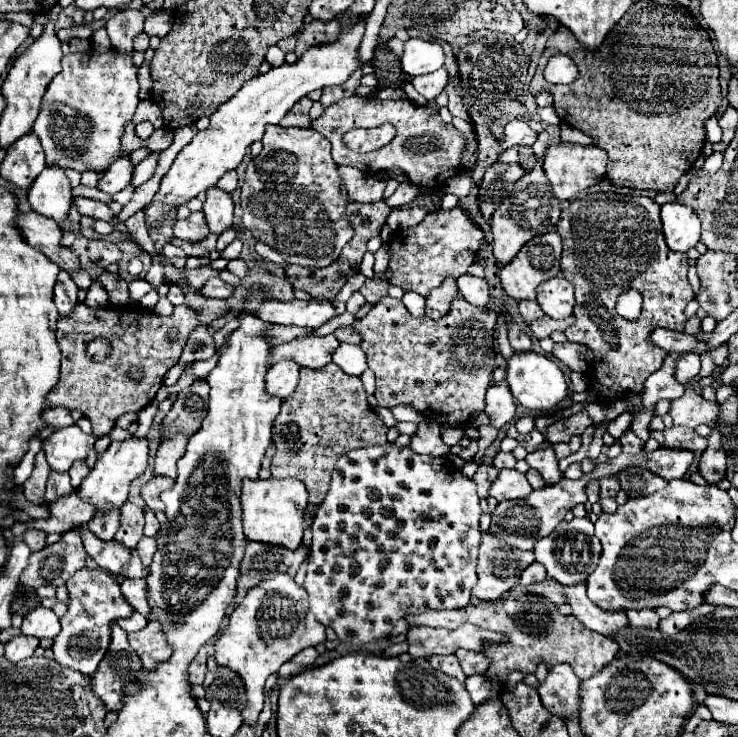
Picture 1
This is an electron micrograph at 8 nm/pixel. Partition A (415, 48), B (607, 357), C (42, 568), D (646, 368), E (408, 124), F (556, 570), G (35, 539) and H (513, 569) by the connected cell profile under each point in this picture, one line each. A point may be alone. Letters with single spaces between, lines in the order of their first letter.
A
B D
C
E
F
G
H

